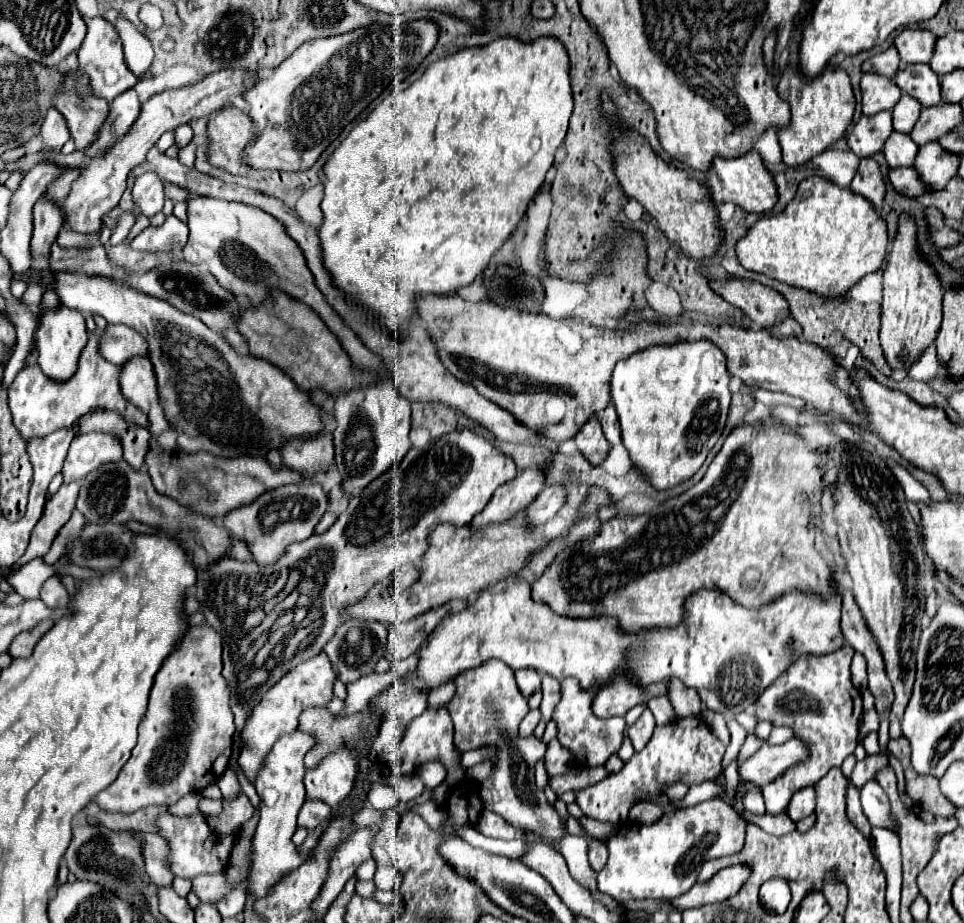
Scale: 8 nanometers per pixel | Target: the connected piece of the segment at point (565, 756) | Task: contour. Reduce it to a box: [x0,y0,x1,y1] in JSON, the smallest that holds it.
[543,739,571,777]

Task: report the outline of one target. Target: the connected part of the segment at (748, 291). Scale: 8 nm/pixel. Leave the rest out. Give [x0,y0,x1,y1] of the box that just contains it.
[711,279,789,327]

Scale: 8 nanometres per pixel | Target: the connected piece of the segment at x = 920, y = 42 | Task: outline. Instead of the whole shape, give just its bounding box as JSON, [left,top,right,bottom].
[895,29,935,63]

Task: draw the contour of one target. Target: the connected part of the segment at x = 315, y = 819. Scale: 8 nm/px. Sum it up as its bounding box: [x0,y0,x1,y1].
[297,801,331,829]

